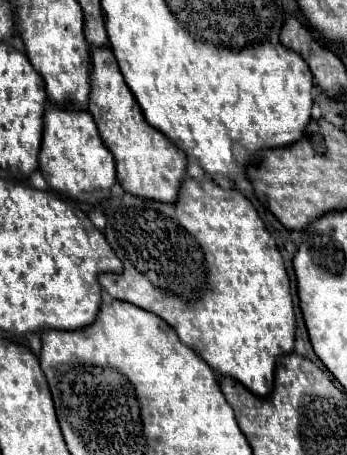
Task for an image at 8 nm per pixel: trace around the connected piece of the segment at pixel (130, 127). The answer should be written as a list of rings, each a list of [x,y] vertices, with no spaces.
[[[91,50],[91,98],[89,112],[95,118],[99,134],[105,146],[113,152],[117,166],[117,180],[127,194],[155,200],[175,202],[179,198],[181,184],[187,176],[187,156],[181,154],[159,130],[149,126],[143,112],[125,84],[117,60],[107,50]]]

